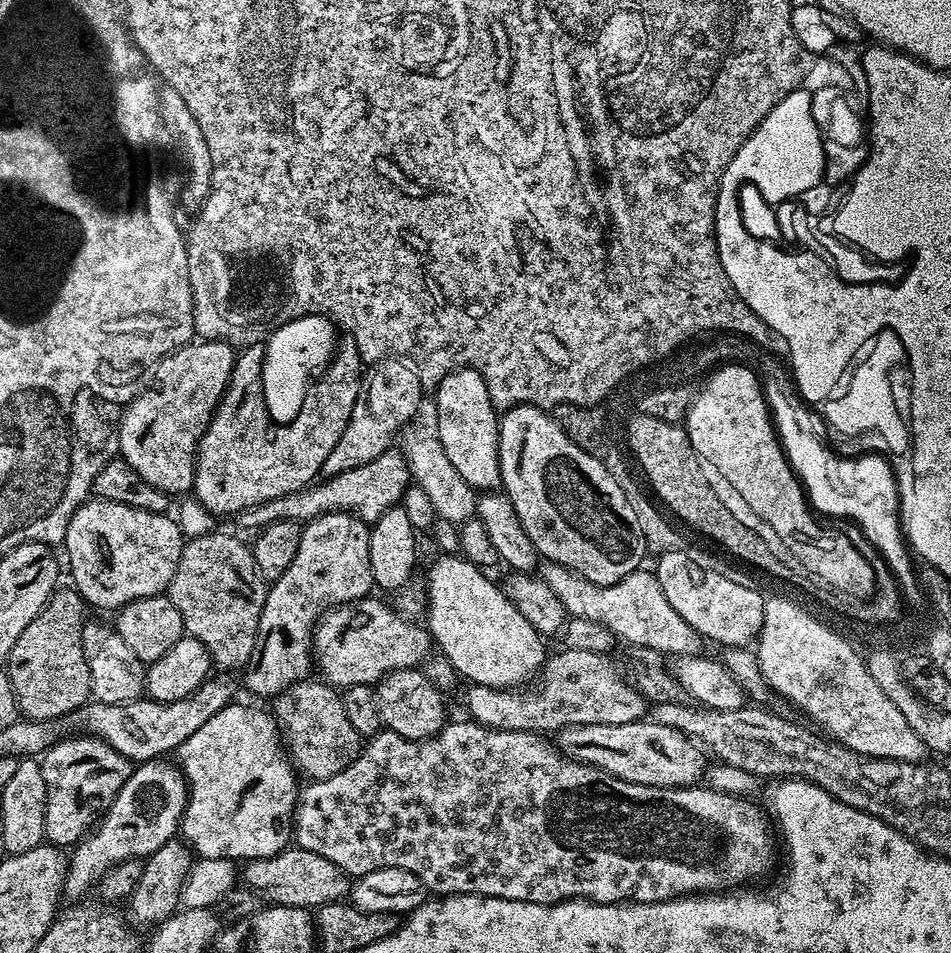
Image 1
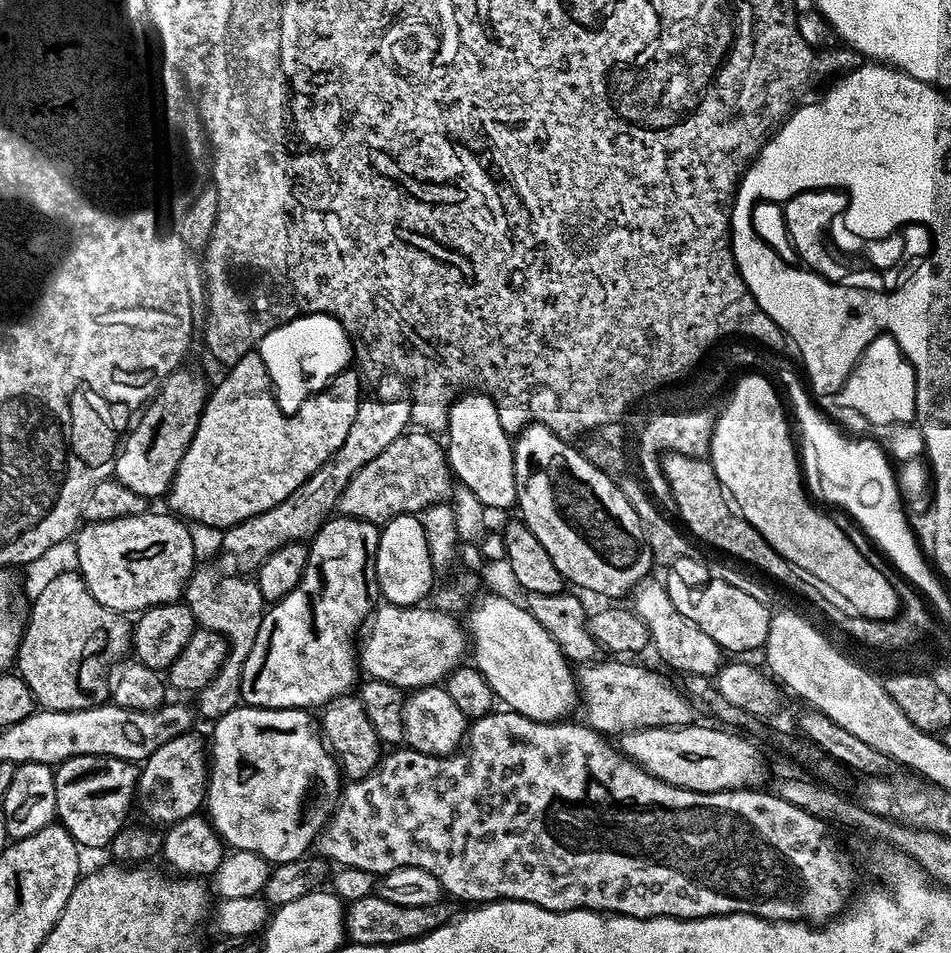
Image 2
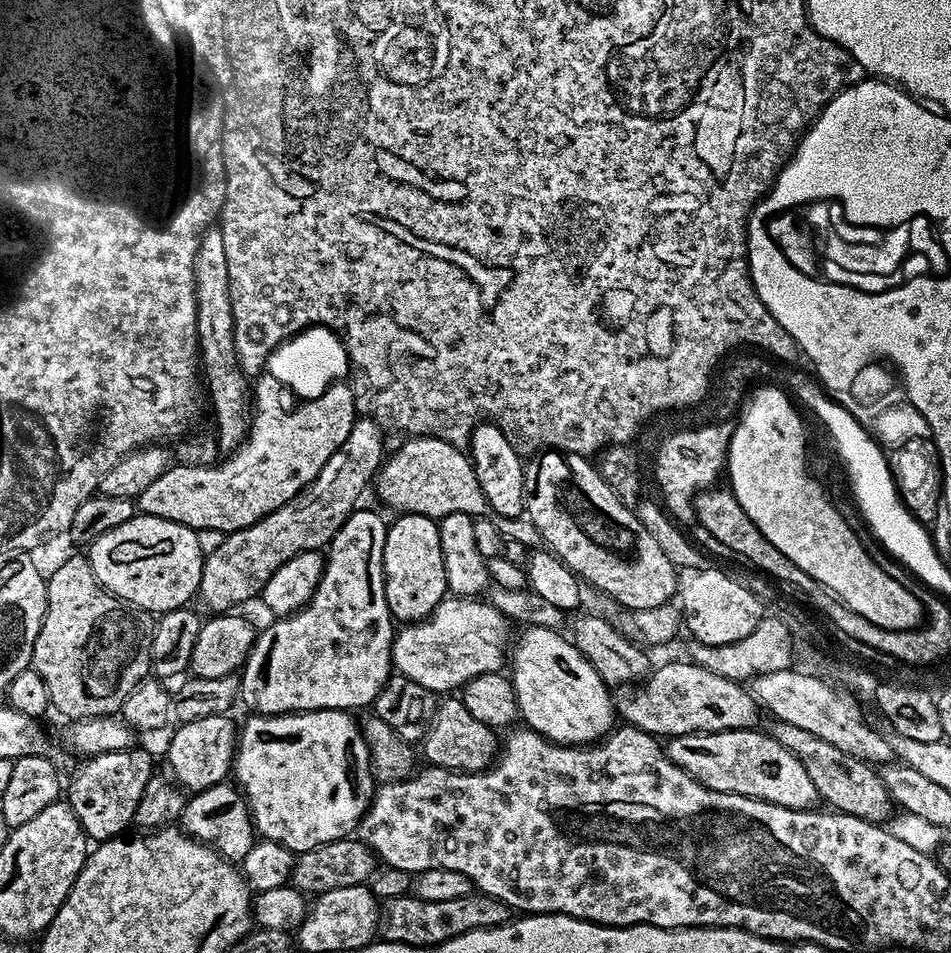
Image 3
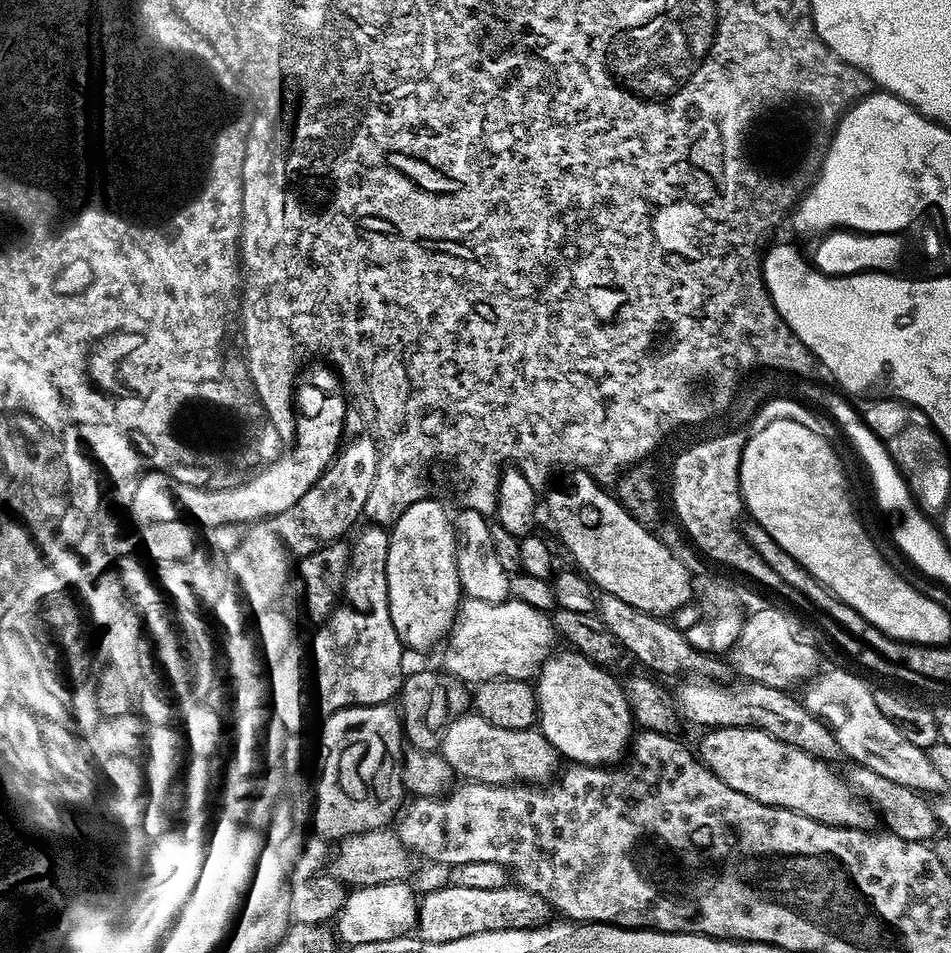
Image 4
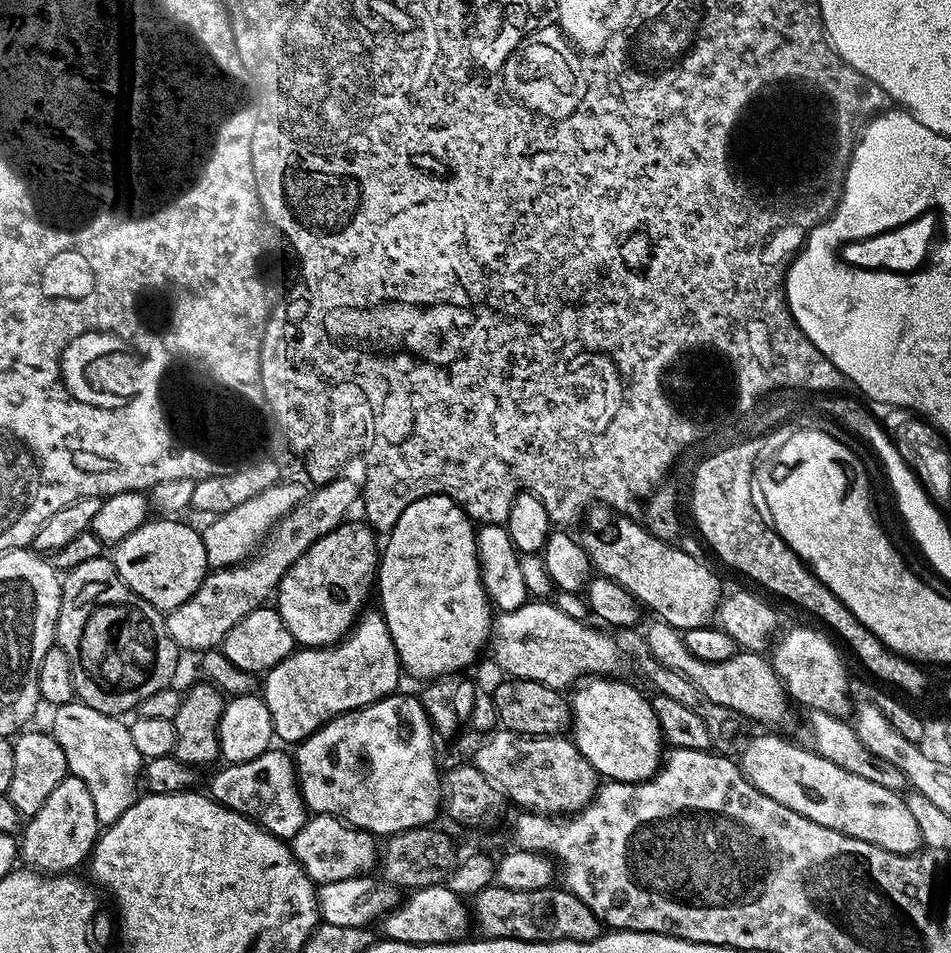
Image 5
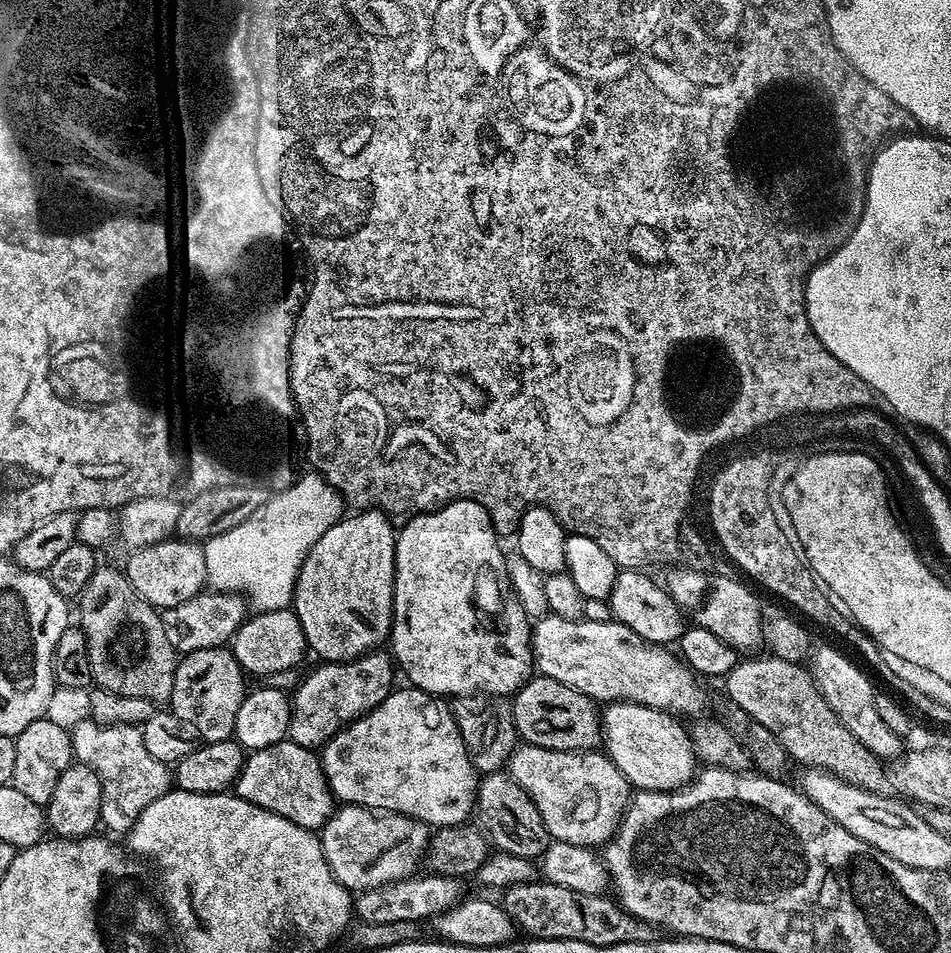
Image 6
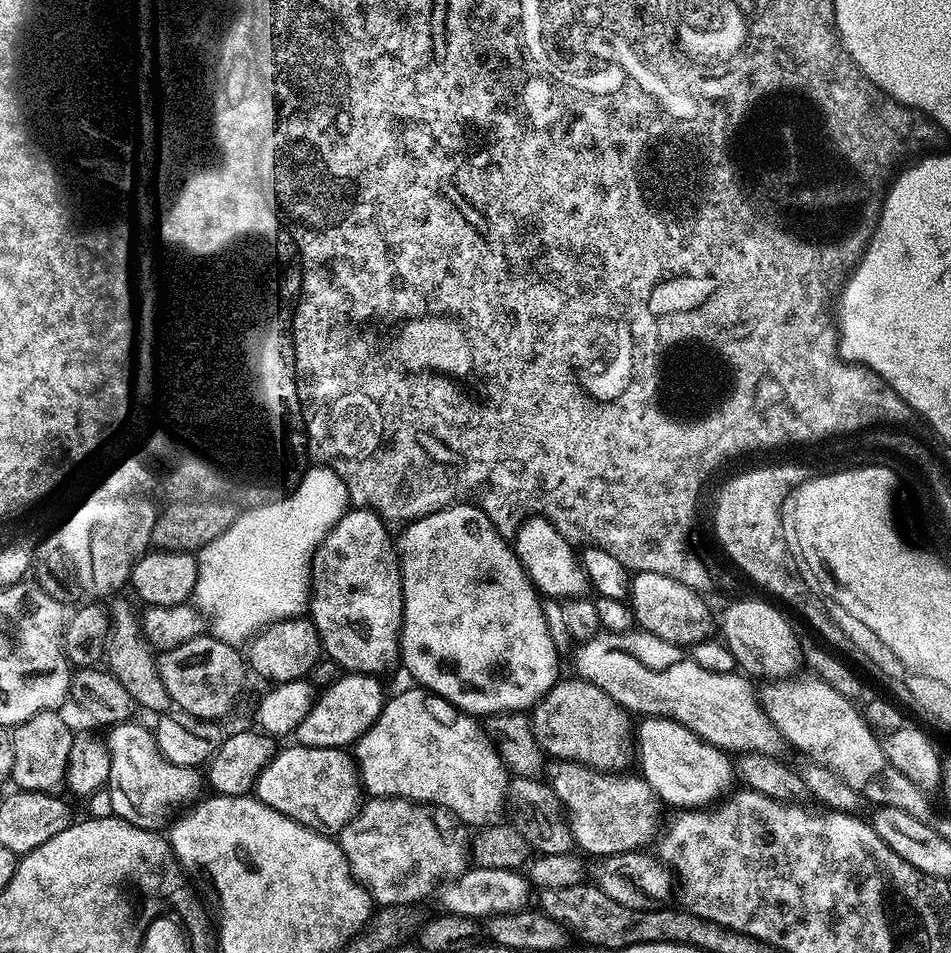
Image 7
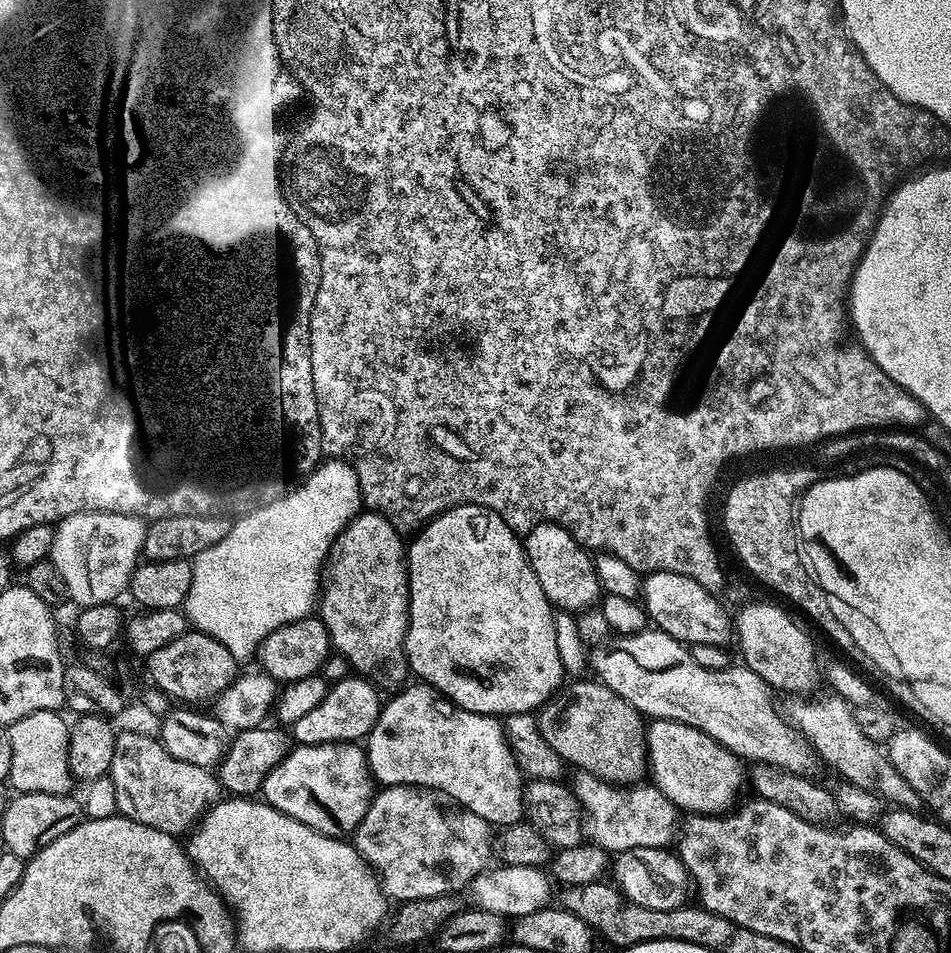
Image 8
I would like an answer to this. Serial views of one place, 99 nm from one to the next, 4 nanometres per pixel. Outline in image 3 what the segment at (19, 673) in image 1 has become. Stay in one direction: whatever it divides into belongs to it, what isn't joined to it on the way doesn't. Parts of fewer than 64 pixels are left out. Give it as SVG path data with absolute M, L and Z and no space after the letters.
M77 554L59 566L47 582L48 605L38 630L38 638L34 638L30 667L40 675L42 682L46 682L49 705L55 711L57 708L62 715L69 716L69 721L79 722L91 720L93 716L107 716L113 711L113 701L97 698L86 689L84 656L86 660L86 653L93 643L91 640L94 640L94 633L100 625L121 612L122 601L98 583L84 554Z

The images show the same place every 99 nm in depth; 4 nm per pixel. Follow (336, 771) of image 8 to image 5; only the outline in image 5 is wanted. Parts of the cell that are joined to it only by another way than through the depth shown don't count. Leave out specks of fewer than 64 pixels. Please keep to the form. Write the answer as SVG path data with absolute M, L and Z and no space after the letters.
M269 750L258 754L258 758L250 758L250 762L241 764L228 764L221 772L212 776L212 781L206 787L207 795L218 801L222 806L234 810L243 816L251 816L260 827L266 829L270 834L285 842L292 839L309 820L310 813L304 806L304 797L300 794L300 786L296 778L296 766L291 755L284 752Z

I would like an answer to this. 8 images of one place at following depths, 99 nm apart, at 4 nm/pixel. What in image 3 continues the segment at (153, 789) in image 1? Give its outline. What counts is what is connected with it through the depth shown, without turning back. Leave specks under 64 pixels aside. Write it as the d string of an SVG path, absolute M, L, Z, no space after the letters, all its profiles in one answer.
M231 715L207 716L177 727L168 744L168 768L181 789L195 794L215 784L225 783L234 768L238 728Z

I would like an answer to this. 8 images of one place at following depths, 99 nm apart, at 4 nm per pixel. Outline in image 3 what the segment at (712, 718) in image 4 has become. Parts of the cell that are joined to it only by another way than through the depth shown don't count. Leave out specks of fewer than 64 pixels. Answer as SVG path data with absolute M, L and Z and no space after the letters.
M693 662L664 664L655 672L656 669L639 685L637 692L635 687L628 686L621 691L624 692L621 696L615 697L614 707L625 725L657 738L753 729L759 725L759 704L739 681L726 679Z

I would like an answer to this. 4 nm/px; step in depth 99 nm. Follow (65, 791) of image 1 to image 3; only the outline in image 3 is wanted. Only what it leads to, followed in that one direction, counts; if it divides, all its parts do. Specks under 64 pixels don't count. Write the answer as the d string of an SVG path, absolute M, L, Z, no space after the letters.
M104 752L95 757L96 768L84 768L72 780L72 797L70 803L74 814L84 825L84 833L96 842L103 842L121 835L124 827L133 823L135 808L143 796L144 788L150 784L152 776L152 756L148 752Z

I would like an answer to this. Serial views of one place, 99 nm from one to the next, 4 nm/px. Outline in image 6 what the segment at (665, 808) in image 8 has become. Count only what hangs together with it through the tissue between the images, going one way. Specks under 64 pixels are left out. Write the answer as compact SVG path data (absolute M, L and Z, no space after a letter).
M523 742L517 743L516 747L509 753L506 761L506 775L518 785L529 799L532 800L532 806L535 815L540 817L541 822L544 823L544 831L553 841L560 841L562 843L572 843L574 846L591 849L592 844L600 843L608 834L608 787L612 784L612 779L617 779L618 773L616 767L612 765L611 760L603 751L591 752L585 750L582 752L571 752L570 750L546 750L542 746L534 746L533 744L525 744Z

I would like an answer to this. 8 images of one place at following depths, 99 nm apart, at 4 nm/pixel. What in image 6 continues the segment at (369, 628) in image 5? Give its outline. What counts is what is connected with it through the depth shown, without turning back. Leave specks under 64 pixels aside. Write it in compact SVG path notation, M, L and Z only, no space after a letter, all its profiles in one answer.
M373 650L356 660L341 660L339 662L324 662L312 673L305 675L290 696L290 724L288 726L287 739L294 741L298 746L319 749L327 744L328 739L341 732L348 724L353 724L359 716L365 716L370 710L374 710L383 702L388 693L393 691L392 668L394 672L394 660L387 651Z

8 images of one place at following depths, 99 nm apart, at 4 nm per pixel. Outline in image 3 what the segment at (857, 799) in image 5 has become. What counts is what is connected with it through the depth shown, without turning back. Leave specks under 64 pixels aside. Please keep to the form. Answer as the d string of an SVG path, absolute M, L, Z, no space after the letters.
M730 729L729 732L674 736L667 741L668 759L702 786L715 792L749 796L783 808L811 809L818 800L814 782L802 762L764 730Z

